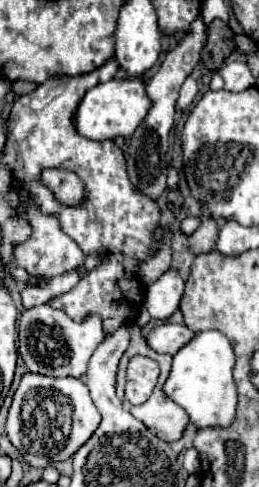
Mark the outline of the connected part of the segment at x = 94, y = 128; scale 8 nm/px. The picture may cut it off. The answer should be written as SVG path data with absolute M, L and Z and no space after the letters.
M138 77L112 79L108 83L96 85L84 95L84 99L78 105L74 123L76 123L76 129L88 139L104 141L114 137L130 137L136 131L136 127L144 121L150 107L152 107L152 101L146 93L146 83L142 79Z

